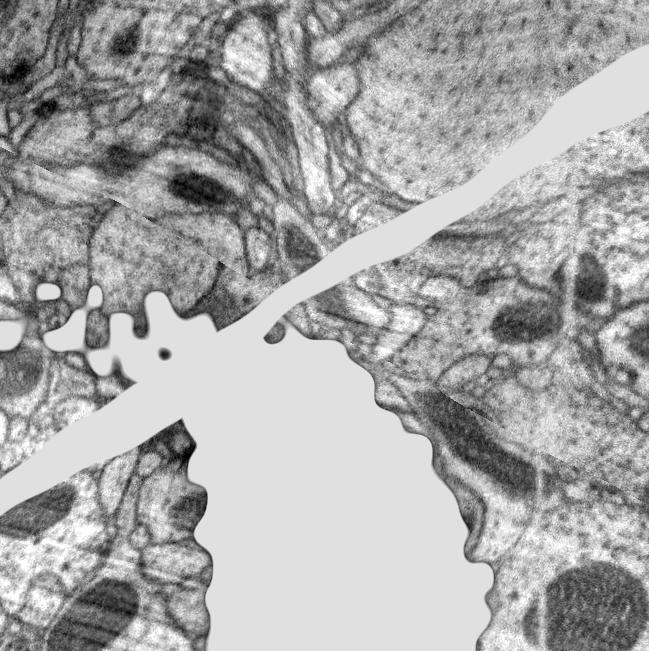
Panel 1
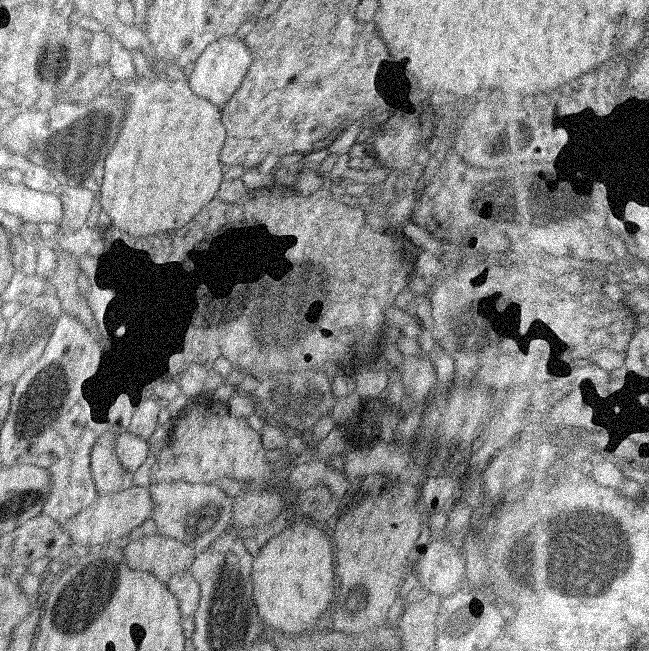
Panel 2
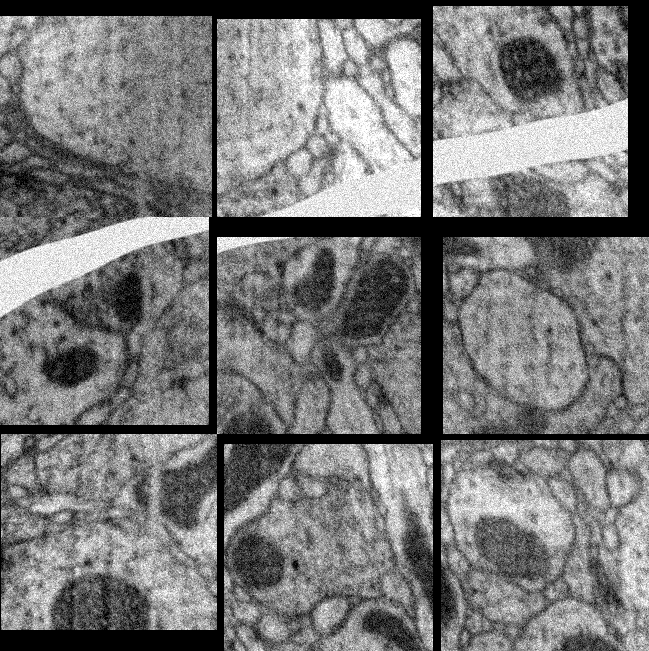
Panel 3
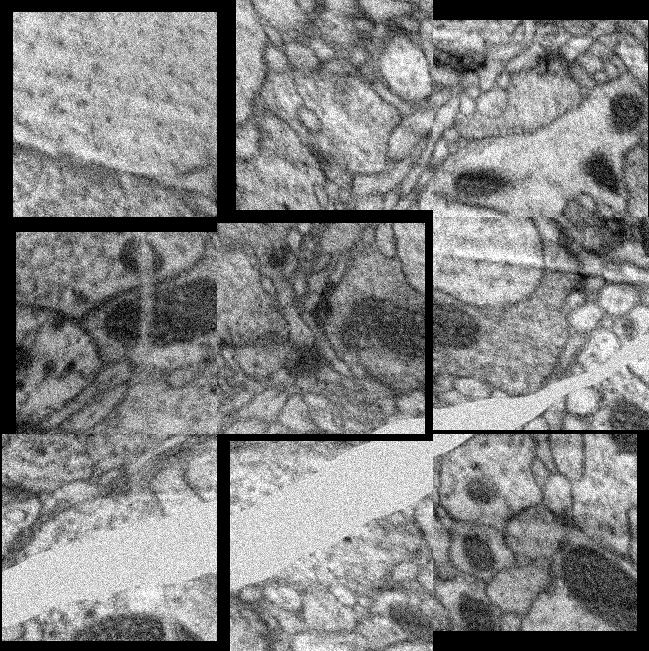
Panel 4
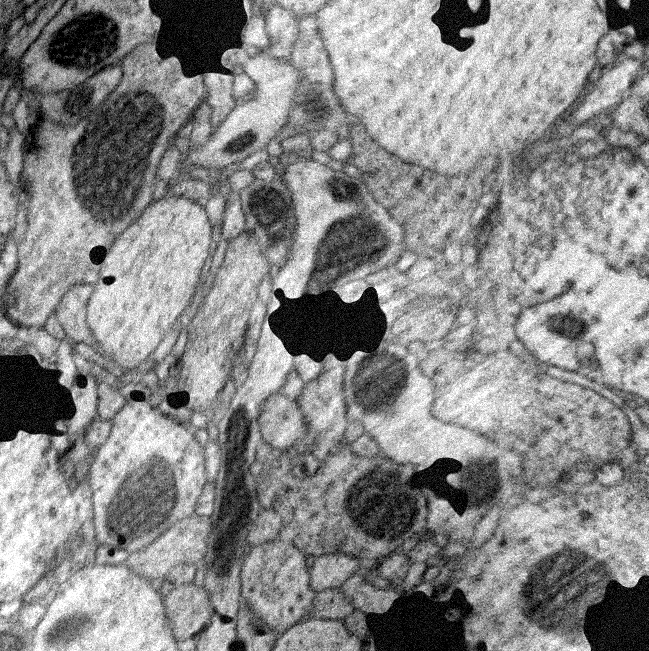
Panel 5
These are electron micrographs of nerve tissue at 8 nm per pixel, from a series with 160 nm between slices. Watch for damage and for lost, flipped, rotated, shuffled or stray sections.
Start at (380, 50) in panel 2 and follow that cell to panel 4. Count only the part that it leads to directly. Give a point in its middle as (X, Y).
(355, 121)

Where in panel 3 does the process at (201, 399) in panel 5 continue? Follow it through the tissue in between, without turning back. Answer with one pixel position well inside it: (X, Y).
(411, 361)

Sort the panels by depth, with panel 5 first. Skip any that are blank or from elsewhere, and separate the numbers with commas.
5, 3, 1, 4, 2

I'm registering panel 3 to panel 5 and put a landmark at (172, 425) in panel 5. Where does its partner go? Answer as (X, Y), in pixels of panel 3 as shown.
(482, 467)

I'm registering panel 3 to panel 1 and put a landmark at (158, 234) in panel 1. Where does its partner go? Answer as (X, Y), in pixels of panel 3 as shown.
(521, 306)

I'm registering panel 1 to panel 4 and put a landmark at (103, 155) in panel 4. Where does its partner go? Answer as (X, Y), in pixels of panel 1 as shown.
(594, 181)

